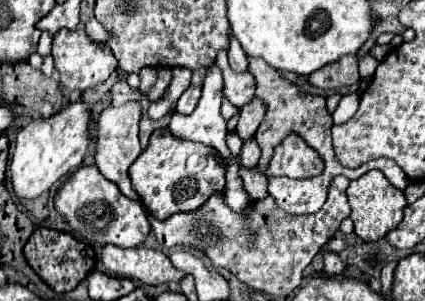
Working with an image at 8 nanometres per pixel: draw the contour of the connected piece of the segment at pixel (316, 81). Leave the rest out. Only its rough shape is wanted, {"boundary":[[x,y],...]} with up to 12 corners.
{"boundary":[[344,55],[338,63],[308,75],[320,89],[338,89],[358,81],[358,57]]}

